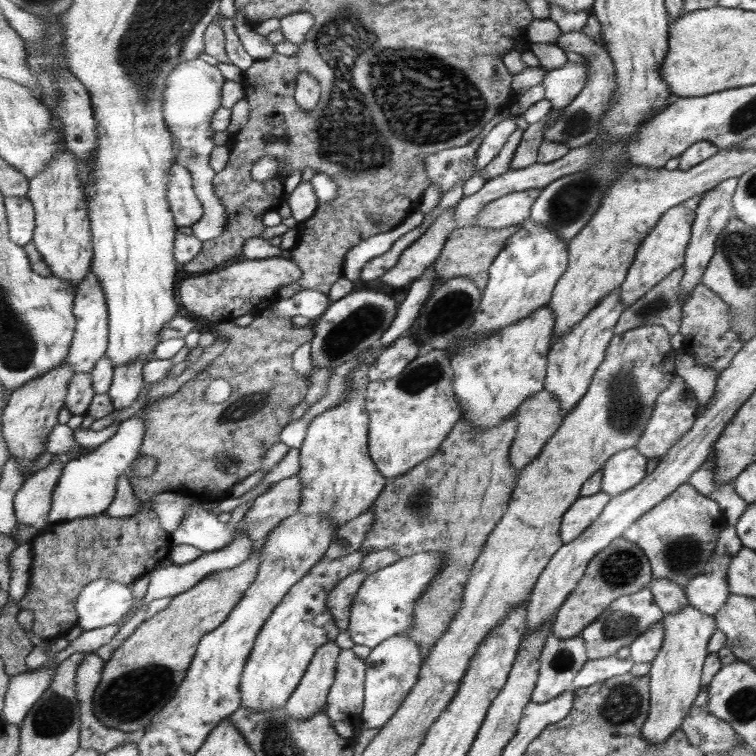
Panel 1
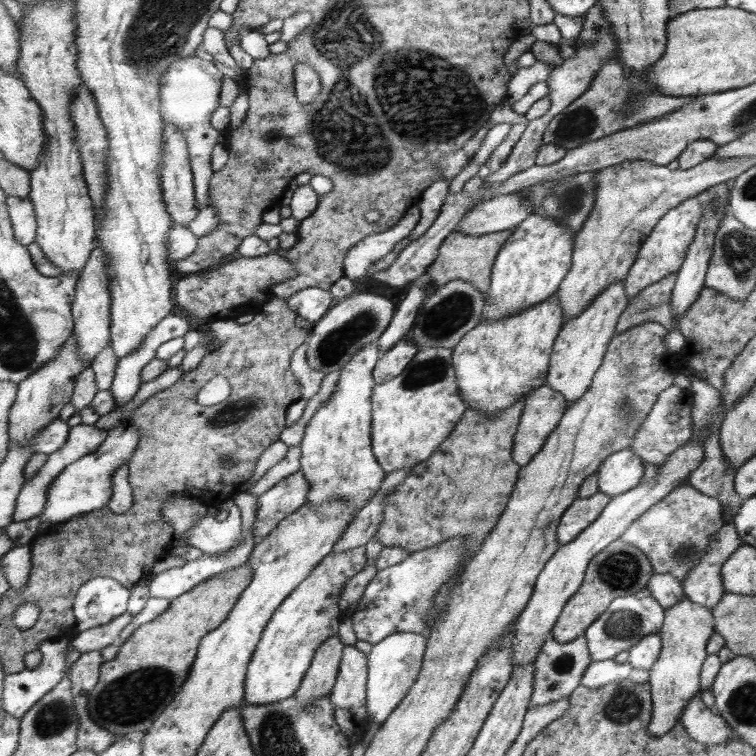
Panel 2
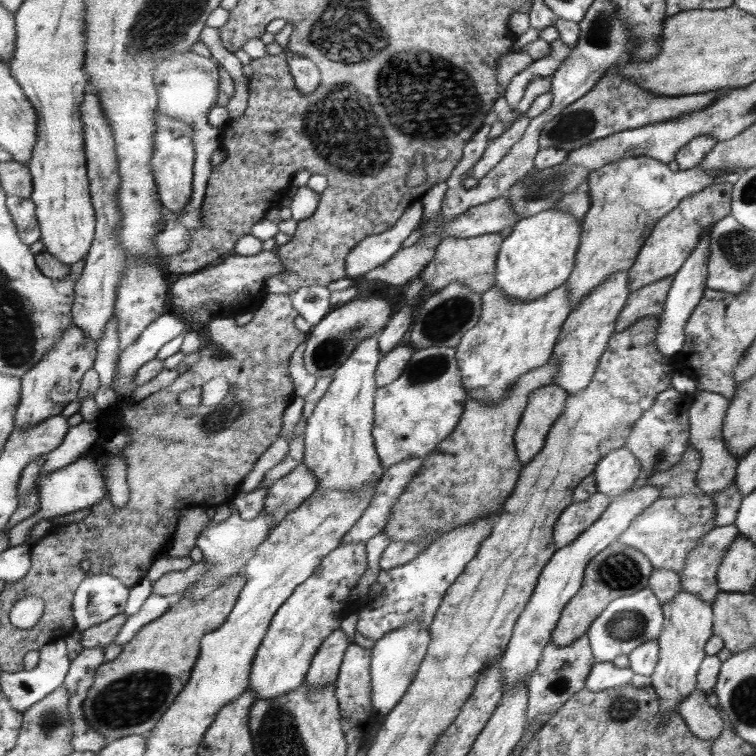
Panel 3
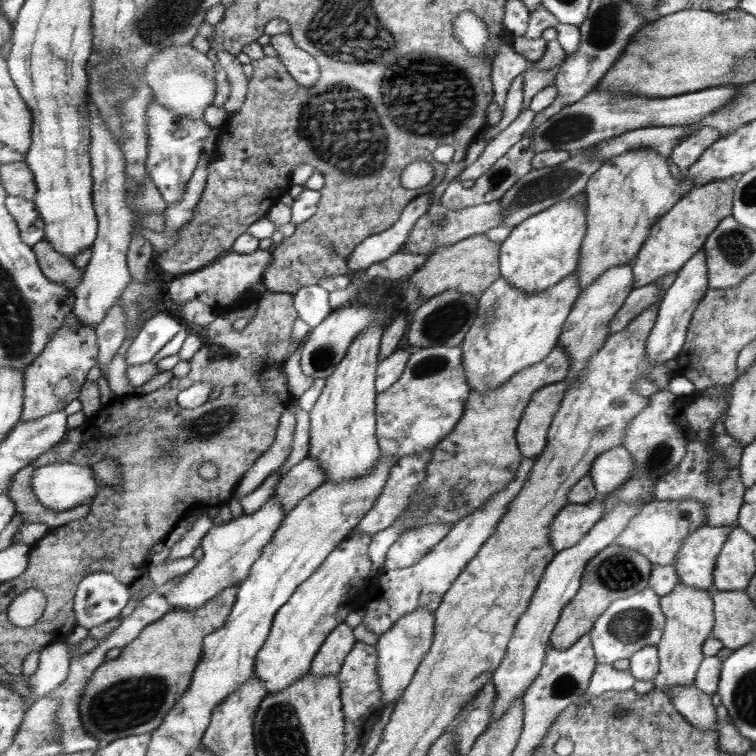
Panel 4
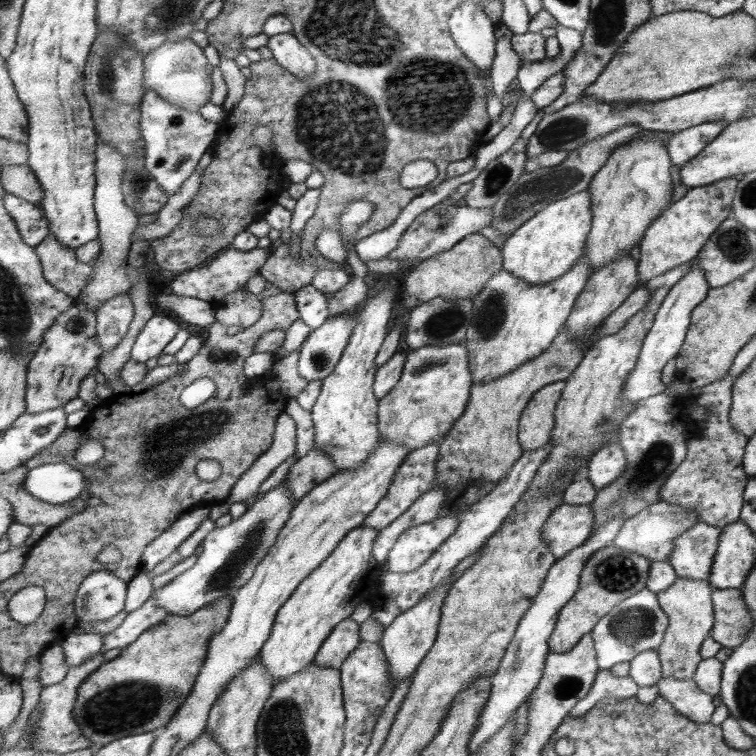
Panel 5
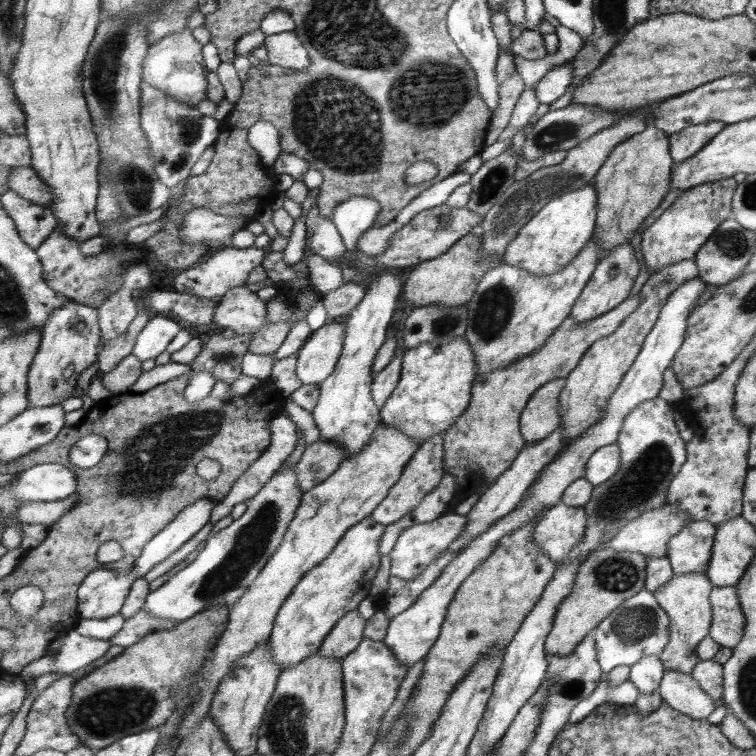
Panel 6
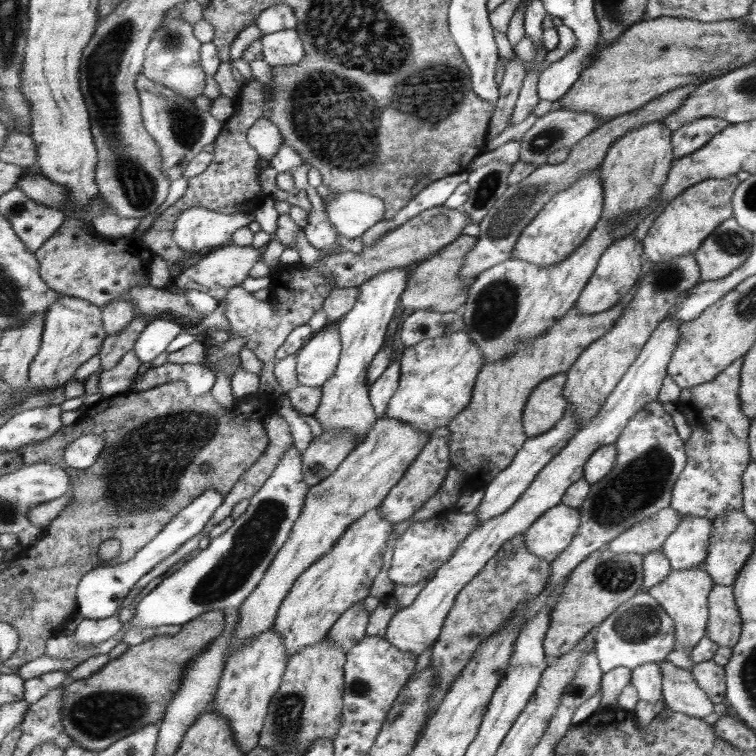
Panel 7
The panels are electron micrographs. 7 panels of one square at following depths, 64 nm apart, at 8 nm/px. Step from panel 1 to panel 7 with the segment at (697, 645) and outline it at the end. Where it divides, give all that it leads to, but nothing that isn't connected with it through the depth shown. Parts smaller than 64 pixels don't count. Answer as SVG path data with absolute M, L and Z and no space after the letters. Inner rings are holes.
M699 566L683 570L670 569L663 581L649 588L648 594L657 601L660 608L673 620L675 643L673 650L665 656L665 660L673 665L690 670L693 662L689 660L689 652L695 643L704 636L707 621L707 596L713 586L711 577Z

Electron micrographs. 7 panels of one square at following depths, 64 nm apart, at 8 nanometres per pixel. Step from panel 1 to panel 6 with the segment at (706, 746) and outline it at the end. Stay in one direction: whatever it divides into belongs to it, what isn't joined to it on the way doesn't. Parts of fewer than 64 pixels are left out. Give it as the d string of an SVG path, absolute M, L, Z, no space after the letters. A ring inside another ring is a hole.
M663 670L657 688L662 702L693 720L706 719L713 712L713 700L700 689L690 674Z

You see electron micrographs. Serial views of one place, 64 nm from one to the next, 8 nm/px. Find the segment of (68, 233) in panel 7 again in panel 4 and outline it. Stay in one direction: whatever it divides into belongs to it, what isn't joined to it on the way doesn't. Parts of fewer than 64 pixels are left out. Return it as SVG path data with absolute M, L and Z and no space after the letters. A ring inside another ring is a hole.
M45 238L33 246L33 250L36 250L41 270L51 281L67 286L72 292L83 281L86 269L75 266L73 259L69 255L57 251L49 239Z

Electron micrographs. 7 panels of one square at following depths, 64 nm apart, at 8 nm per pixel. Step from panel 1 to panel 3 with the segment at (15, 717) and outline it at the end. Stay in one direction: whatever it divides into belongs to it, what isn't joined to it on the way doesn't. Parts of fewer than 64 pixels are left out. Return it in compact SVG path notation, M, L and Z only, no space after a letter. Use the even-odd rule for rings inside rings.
M67 638L49 642L40 651L40 661L35 670L23 670L21 672L1 671L2 692L11 699L13 707L24 713L29 707L43 700L59 686L63 685L70 670L71 657L69 657Z

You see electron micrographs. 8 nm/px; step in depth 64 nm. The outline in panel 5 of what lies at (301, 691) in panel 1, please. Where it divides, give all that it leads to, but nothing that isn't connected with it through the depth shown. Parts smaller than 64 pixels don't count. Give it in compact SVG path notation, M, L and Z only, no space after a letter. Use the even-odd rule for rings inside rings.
M347 618L341 622L327 641L321 645L317 653L316 662L321 667L335 667L341 669L345 659L361 644L361 624L353 618Z

